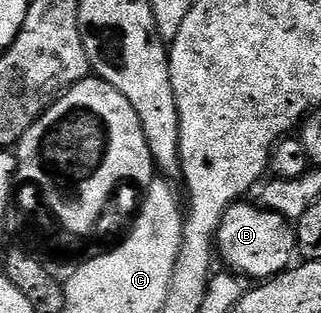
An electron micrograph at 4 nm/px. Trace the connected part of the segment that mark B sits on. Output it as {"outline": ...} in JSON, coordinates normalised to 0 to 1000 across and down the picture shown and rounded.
{"outline":[[[776,645],[726,652],[695,684],[670,757],[673,802],[685,827],[692,818],[729,856],[717,859],[754,885],[779,882],[788,901],[854,891],[916,840],[925,805],[925,748],[916,719],[888,690],[835,677],[788,645],[763,649]]]}

